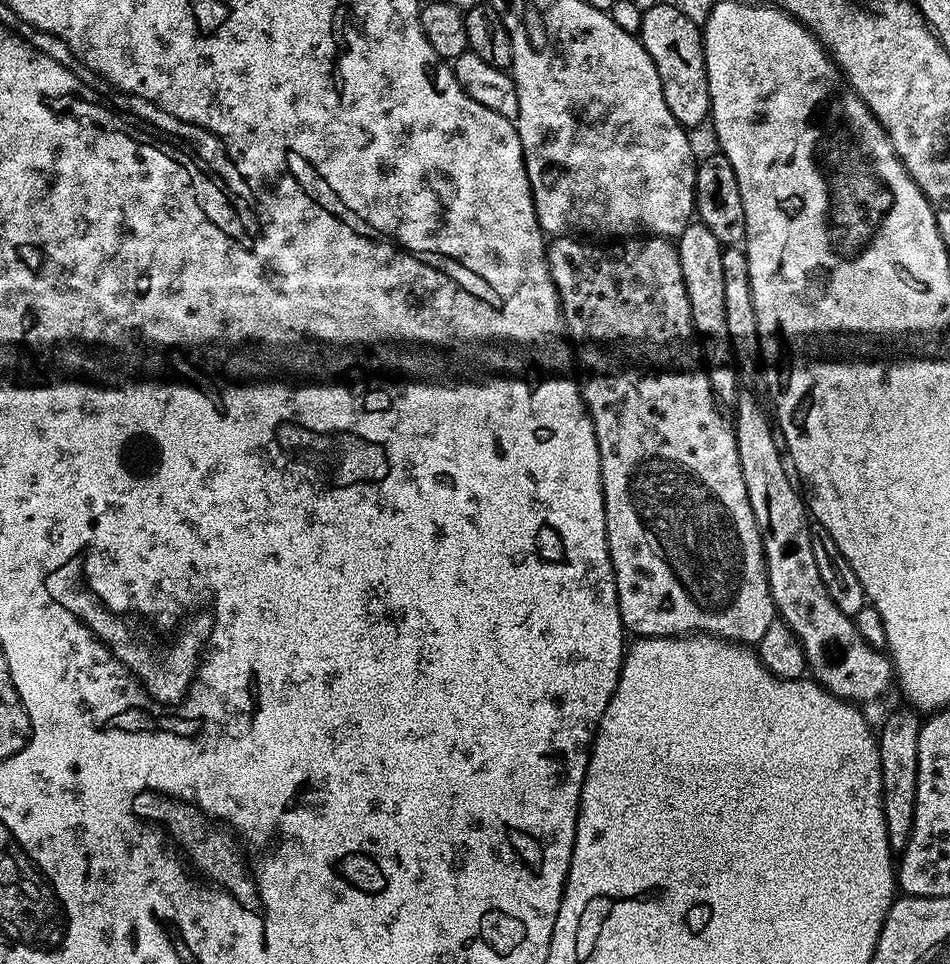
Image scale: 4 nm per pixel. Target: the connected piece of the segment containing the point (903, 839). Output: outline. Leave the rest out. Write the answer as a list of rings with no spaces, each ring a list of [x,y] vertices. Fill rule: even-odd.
[[[903,706],[897,712],[892,712],[884,720],[884,725],[881,726],[880,732],[878,728],[878,743],[880,746],[880,773],[882,774],[882,814],[886,818],[886,834],[888,835],[888,841],[893,850],[903,850],[908,845],[908,839],[910,838],[910,830],[914,826],[914,802],[916,801],[916,795],[918,794],[918,734],[920,733],[920,726],[922,723],[921,717],[918,715],[915,708],[911,706]]]

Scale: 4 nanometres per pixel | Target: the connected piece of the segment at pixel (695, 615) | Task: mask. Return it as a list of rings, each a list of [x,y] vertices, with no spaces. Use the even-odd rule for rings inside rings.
[[[565,234],[553,239],[548,244],[548,265],[554,286],[560,295],[560,312],[564,315],[564,326],[569,341],[580,343],[578,364],[588,371],[588,377],[582,380],[584,405],[588,408],[594,422],[594,434],[598,438],[600,455],[600,473],[602,474],[602,494],[606,510],[606,534],[610,562],[616,579],[618,610],[629,633],[633,637],[650,636],[691,636],[707,634],[718,636],[721,640],[730,640],[734,644],[745,646],[759,645],[762,634],[770,627],[770,622],[777,619],[776,604],[770,594],[768,571],[764,565],[764,547],[754,518],[750,510],[750,494],[746,494],[746,482],[742,479],[742,466],[738,462],[735,427],[723,416],[708,381],[707,371],[702,367],[702,356],[698,351],[697,341],[692,331],[690,298],[686,298],[686,282],[682,278],[679,266],[677,245],[668,238],[648,238],[641,248],[633,252],[624,252],[623,243],[616,242],[613,248],[587,248],[579,244],[579,239]]]

